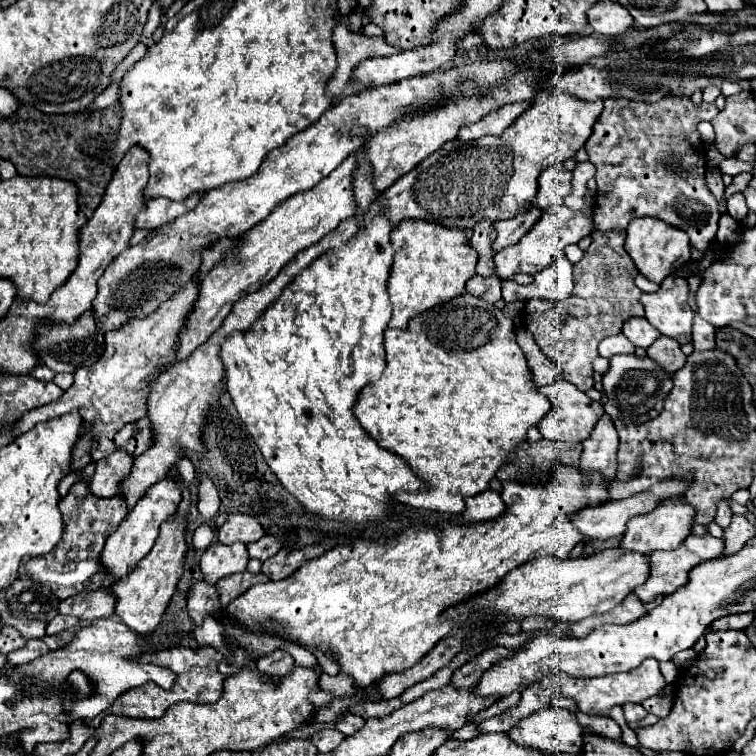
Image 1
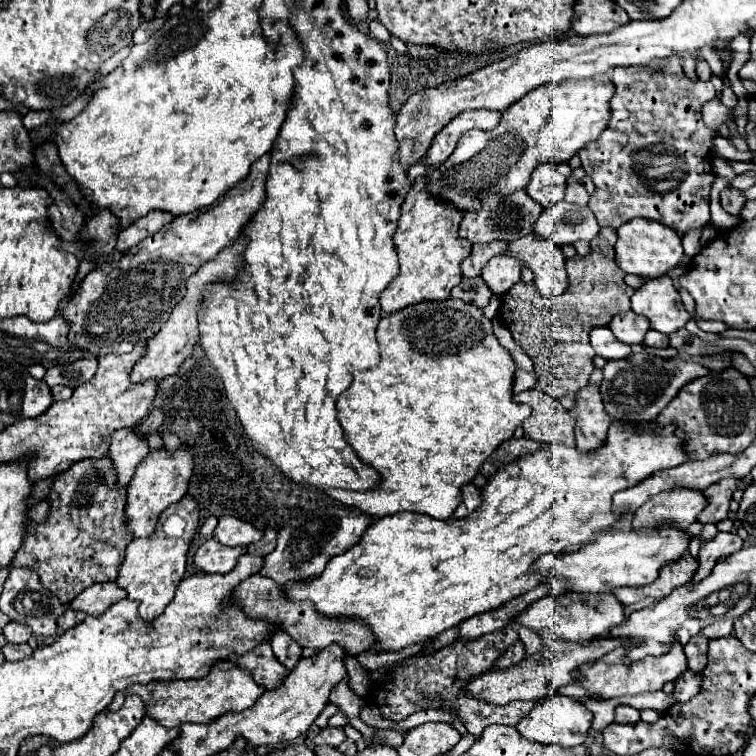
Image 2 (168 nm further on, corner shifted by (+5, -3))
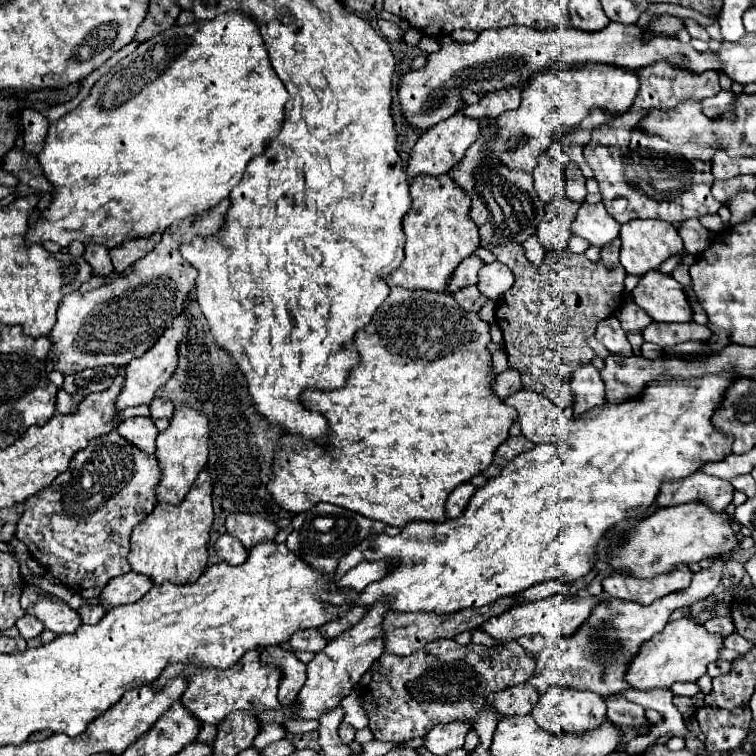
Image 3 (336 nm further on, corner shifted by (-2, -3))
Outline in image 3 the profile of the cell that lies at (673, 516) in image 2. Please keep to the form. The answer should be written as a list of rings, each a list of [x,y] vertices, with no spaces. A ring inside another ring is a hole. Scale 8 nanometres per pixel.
[[[698,470],[680,480],[664,482],[664,486],[660,488],[660,498],[656,502],[660,506],[674,506],[700,500],[712,506],[716,512],[720,512],[726,510],[726,506],[732,502],[732,496],[734,496],[734,486],[728,480]]]

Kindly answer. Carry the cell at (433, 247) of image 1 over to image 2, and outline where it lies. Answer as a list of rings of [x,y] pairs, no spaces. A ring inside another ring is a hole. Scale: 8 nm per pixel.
[[[415,182],[409,190],[403,206],[399,226],[393,234],[393,242],[399,254],[399,274],[381,294],[379,302],[383,314],[393,314],[411,304],[421,304],[429,300],[447,300],[451,288],[461,282],[461,262],[469,256],[471,244],[457,236],[461,224],[461,212],[453,206],[441,206],[425,194],[425,186]]]

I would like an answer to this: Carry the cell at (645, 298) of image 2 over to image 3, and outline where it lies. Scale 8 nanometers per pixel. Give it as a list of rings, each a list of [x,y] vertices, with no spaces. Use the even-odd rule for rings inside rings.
[[[648,270],[632,290],[634,302],[656,322],[690,322],[692,308],[686,300],[682,284],[670,274]]]

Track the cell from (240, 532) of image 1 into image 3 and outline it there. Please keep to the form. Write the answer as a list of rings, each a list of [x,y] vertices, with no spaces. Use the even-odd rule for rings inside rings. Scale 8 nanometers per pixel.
[[[230,514],[226,518],[226,528],[228,534],[236,536],[246,546],[246,550],[278,534],[278,526],[260,514]]]

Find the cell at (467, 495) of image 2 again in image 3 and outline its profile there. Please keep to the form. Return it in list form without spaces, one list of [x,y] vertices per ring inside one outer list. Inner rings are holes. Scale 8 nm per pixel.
[[[470,482],[458,486],[458,488],[448,496],[448,502],[446,502],[446,516],[450,516],[450,518],[460,516],[462,510],[466,508],[470,496],[472,496],[474,492],[476,492],[476,488],[474,488]]]

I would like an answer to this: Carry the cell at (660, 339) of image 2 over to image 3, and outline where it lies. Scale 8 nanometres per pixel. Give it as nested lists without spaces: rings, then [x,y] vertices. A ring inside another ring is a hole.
[[[650,322],[642,330],[642,338],[646,342],[658,344],[658,346],[676,346],[680,342],[706,341],[712,332],[704,325],[696,322],[684,322],[684,324],[662,324],[662,322]]]

